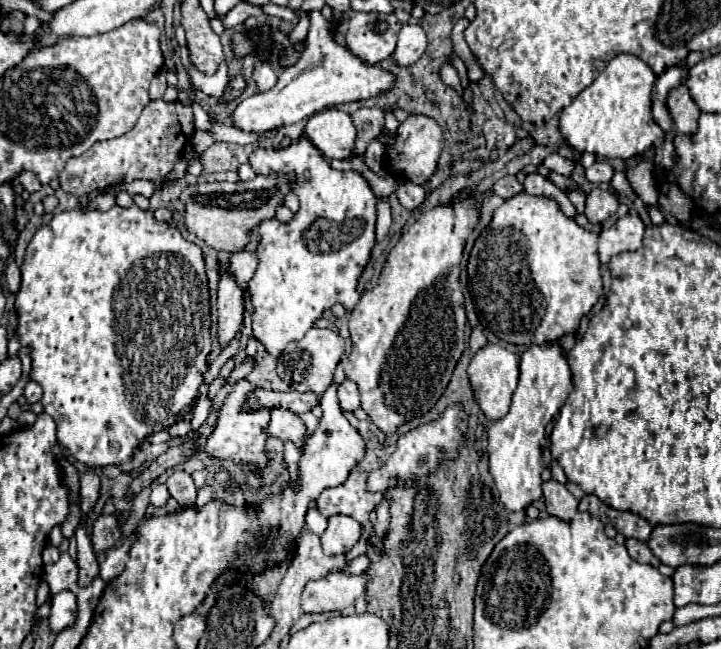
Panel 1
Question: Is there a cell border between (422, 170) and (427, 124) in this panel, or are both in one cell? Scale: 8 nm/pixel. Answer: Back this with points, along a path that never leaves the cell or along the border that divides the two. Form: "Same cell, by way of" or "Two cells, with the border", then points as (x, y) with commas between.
Same cell, by way of (433, 147)

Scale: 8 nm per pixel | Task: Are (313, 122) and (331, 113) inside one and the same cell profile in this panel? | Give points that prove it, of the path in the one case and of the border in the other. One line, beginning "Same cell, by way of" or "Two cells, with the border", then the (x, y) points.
Same cell, by way of (322, 117)

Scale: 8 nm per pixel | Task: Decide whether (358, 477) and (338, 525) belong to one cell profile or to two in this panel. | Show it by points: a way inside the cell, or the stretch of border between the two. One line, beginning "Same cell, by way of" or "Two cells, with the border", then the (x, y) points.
Two cells, with the border (327, 519), (330, 516), (346, 515), (351, 516), (352, 518), (354, 518), (354, 520), (357, 520), (361, 524), (362, 531), (359, 542), (347, 554)

